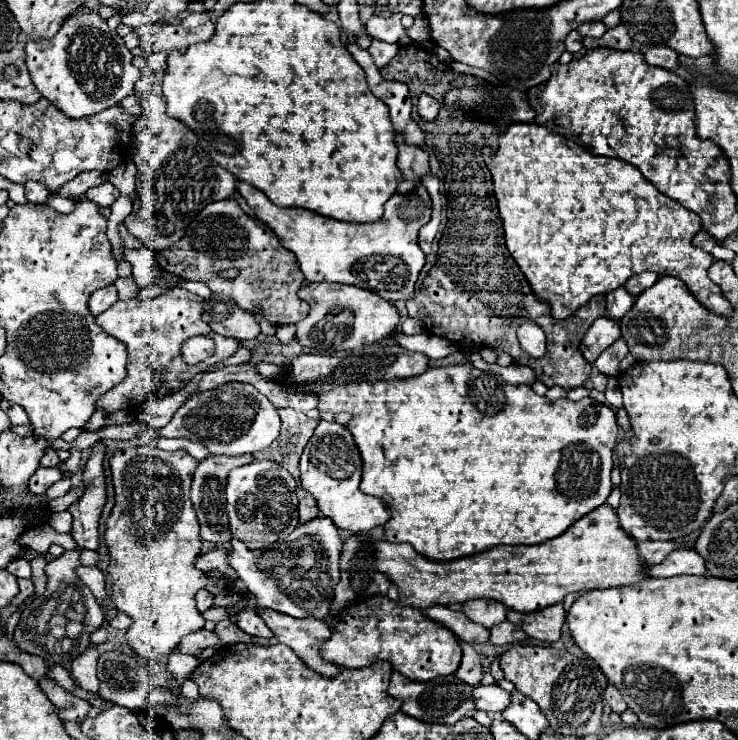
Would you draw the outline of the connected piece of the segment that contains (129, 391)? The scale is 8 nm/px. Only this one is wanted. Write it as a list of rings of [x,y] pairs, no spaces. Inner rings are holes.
[[[175,288],[169,290],[165,294],[161,294],[159,298],[151,300],[151,302],[137,302],[137,300],[129,300],[129,302],[115,302],[111,308],[107,308],[105,312],[101,312],[97,316],[97,324],[111,334],[113,338],[121,340],[127,346],[127,378],[117,384],[115,388],[111,388],[105,396],[99,398],[97,406],[105,408],[107,414],[115,412],[115,410],[129,410],[129,408],[139,408],[143,404],[147,404],[147,400],[151,398],[159,398],[159,396],[167,396],[169,392],[177,390],[181,386],[181,382],[193,378],[199,372],[205,372],[209,366],[229,358],[237,346],[241,344],[235,338],[225,338],[215,334],[201,318],[203,306],[201,300],[195,294],[189,294],[183,288]],[[191,336],[211,336],[215,340],[215,354],[195,366],[189,366],[183,362],[181,356],[181,346],[187,338]]]

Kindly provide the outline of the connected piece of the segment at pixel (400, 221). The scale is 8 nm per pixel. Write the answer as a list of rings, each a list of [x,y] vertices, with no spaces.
[[[239,182],[239,194],[255,210],[257,218],[277,234],[283,248],[295,252],[307,282],[353,284],[377,292],[387,302],[413,296],[413,286],[425,264],[425,254],[417,244],[417,232],[431,218],[431,198],[423,184],[417,184],[409,194],[391,196],[385,204],[383,218],[371,224],[337,222],[303,208],[279,208],[247,182]]]

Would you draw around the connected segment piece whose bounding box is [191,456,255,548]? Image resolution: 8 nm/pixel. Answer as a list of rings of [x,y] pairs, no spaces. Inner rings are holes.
[[[209,456],[201,460],[195,470],[193,484],[191,484],[191,502],[195,506],[195,512],[201,524],[201,538],[211,542],[213,546],[225,548],[231,542],[229,520],[227,520],[227,510],[225,510],[225,484],[227,484],[229,472],[243,464],[251,464],[253,460],[255,460],[253,456]]]

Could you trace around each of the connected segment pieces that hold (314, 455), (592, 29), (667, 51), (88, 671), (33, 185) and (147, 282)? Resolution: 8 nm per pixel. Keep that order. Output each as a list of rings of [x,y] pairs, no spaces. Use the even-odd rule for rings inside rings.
[[[319,422],[315,434],[301,454],[299,472],[301,488],[317,500],[319,512],[331,518],[339,530],[349,530],[355,534],[369,532],[389,520],[389,508],[379,498],[367,496],[359,490],[361,454],[355,448],[353,436],[345,426],[339,426],[335,422]]]
[[[585,22],[579,26],[579,34],[581,36],[591,36],[591,38],[599,38],[607,32],[605,24],[603,22]]]
[[[651,46],[651,48],[641,48],[641,54],[645,60],[653,66],[665,68],[665,70],[675,70],[679,66],[679,54],[667,46]]]
[[[91,644],[79,658],[73,660],[73,666],[71,666],[71,674],[75,676],[77,684],[79,684],[83,690],[93,692],[93,694],[99,692],[99,678],[95,676],[97,658],[99,658],[99,652],[97,652],[97,648]]]
[[[27,182],[27,184],[25,184],[25,196],[27,196],[27,200],[33,202],[33,204],[47,204],[47,200],[49,200],[49,196],[51,196],[51,190],[45,188],[45,186],[39,184],[39,182]]]
[[[139,248],[139,250],[127,250],[125,252],[125,260],[132,266],[132,276],[139,290],[150,286],[155,280],[155,276],[159,276],[159,267],[155,264],[155,253],[149,252],[147,248]]]

